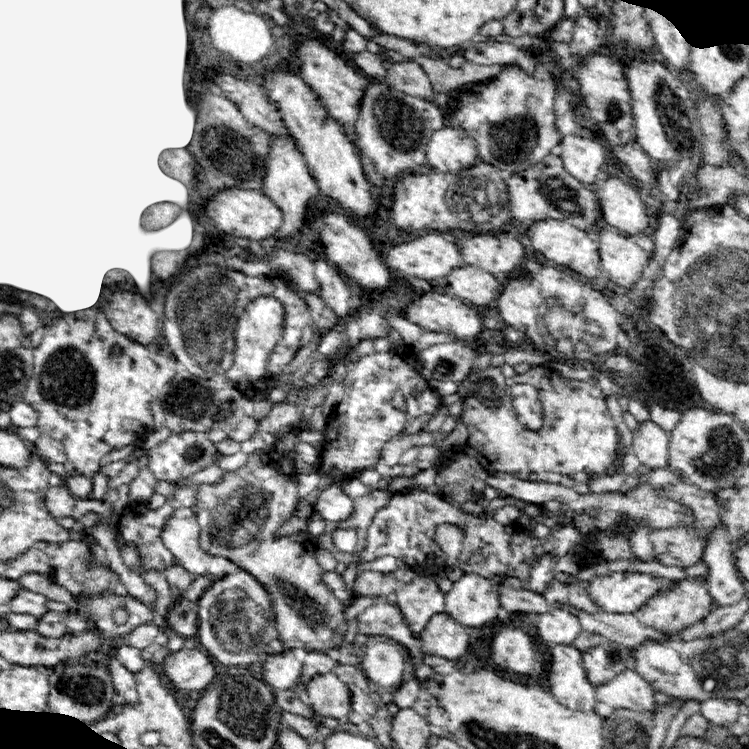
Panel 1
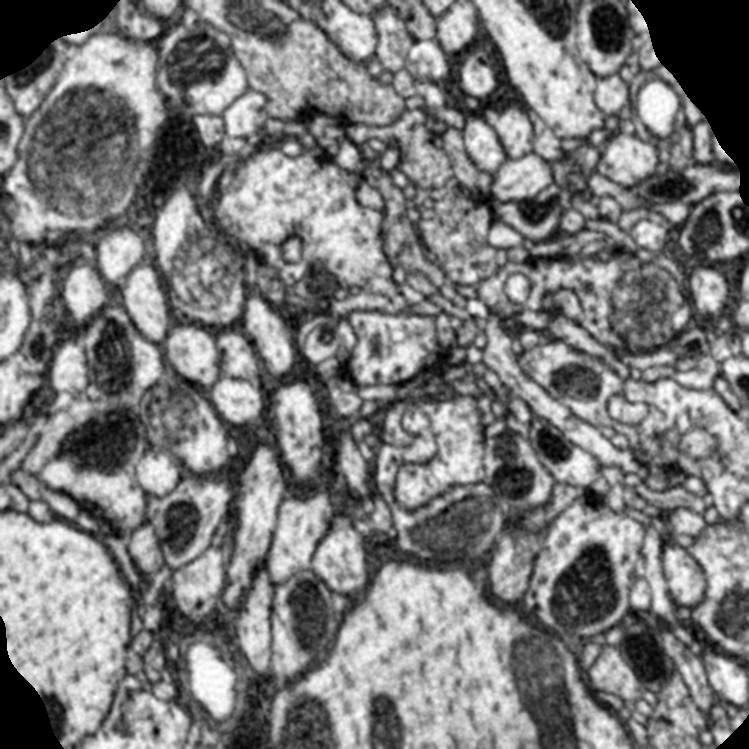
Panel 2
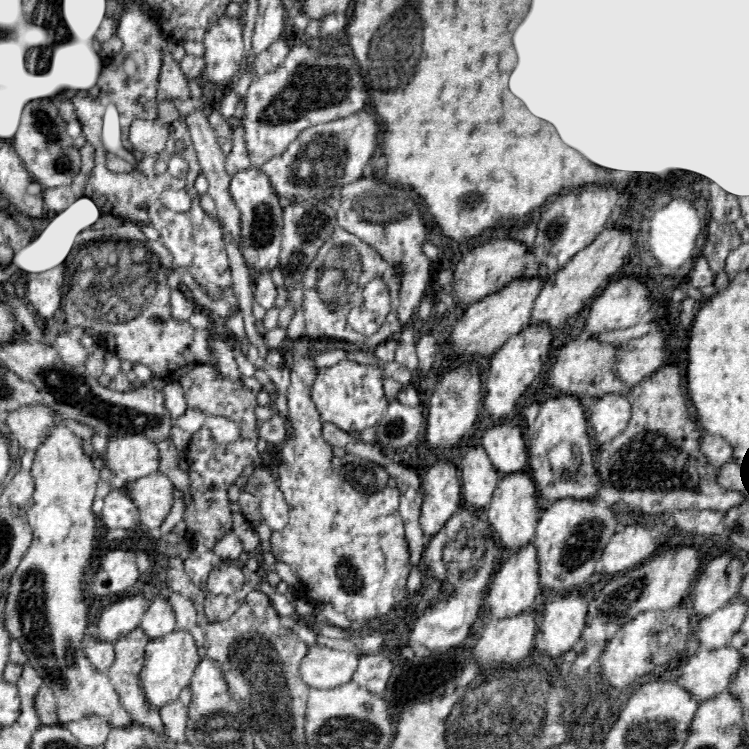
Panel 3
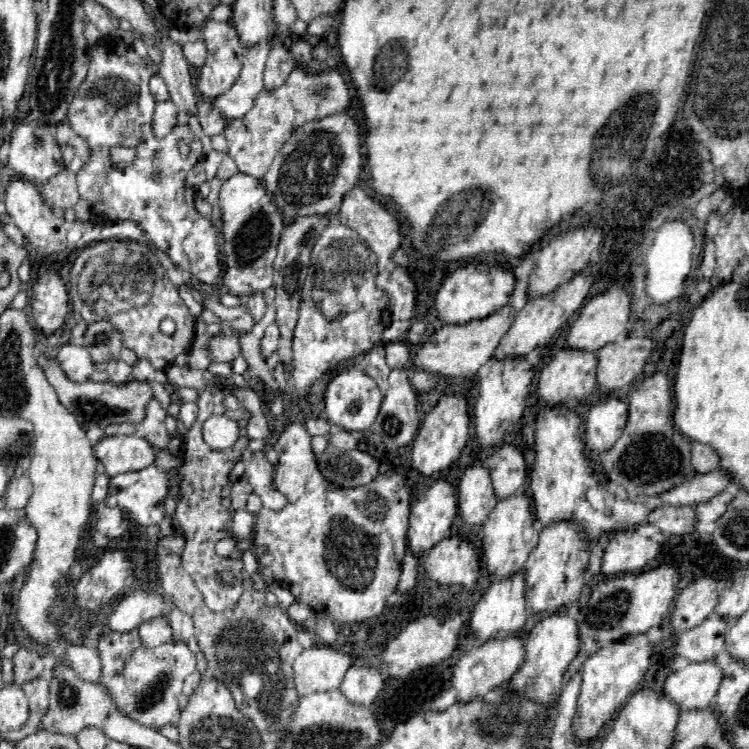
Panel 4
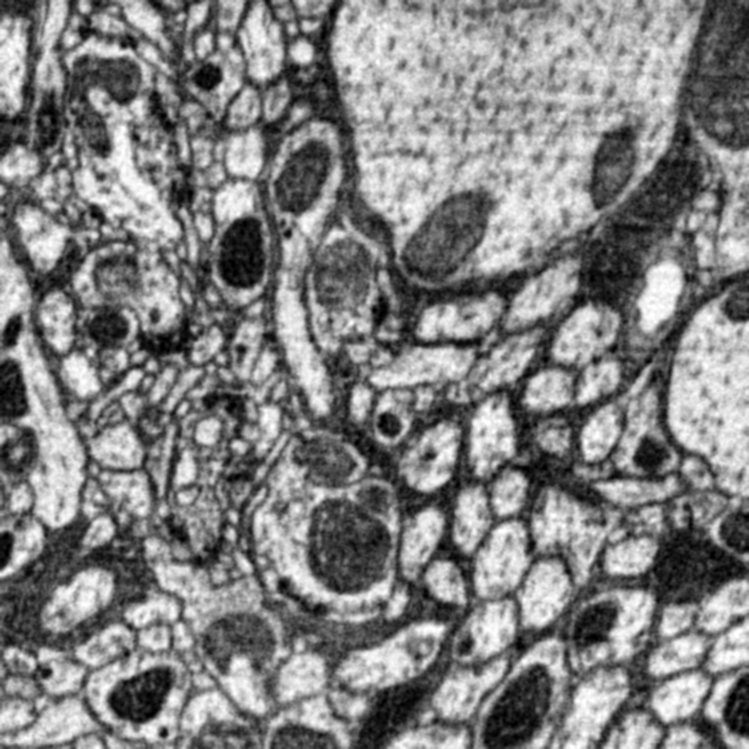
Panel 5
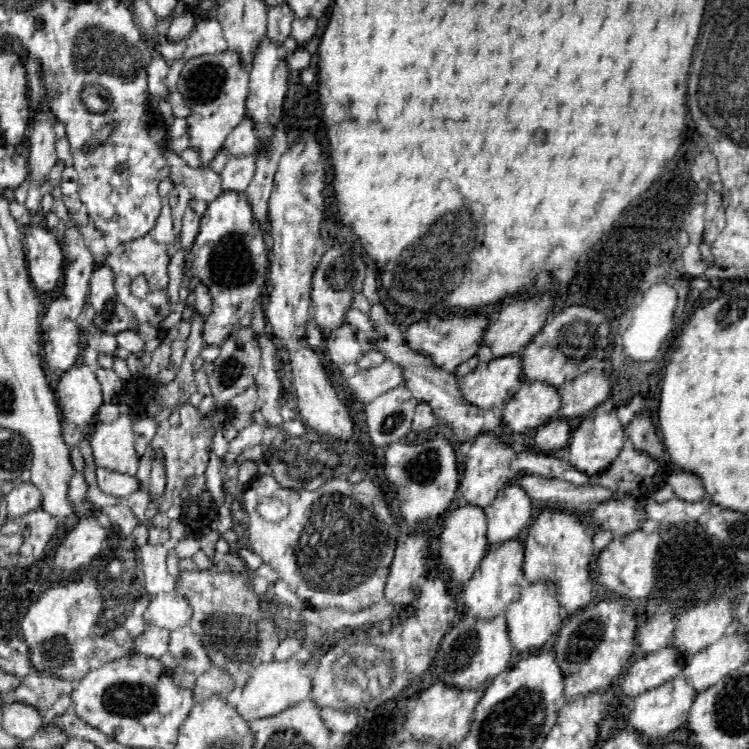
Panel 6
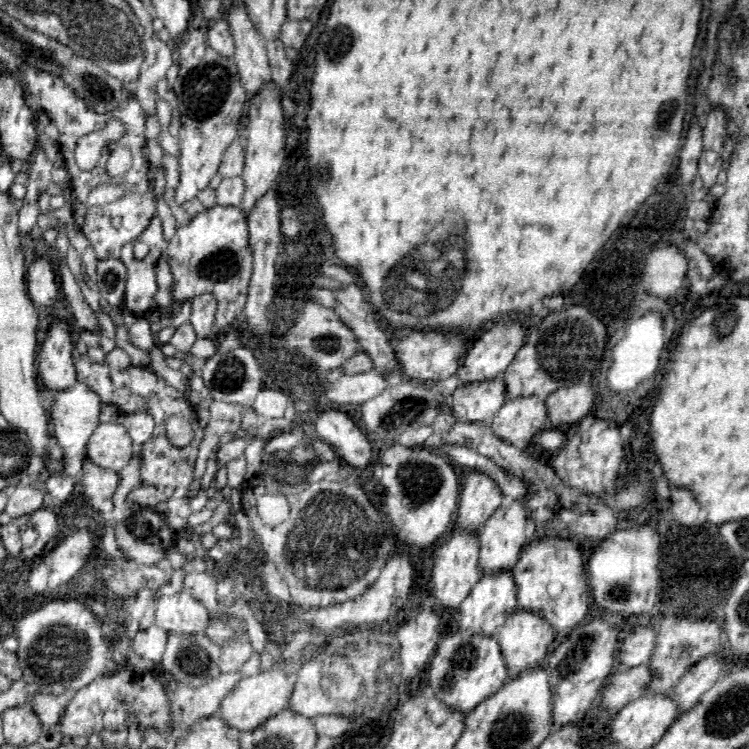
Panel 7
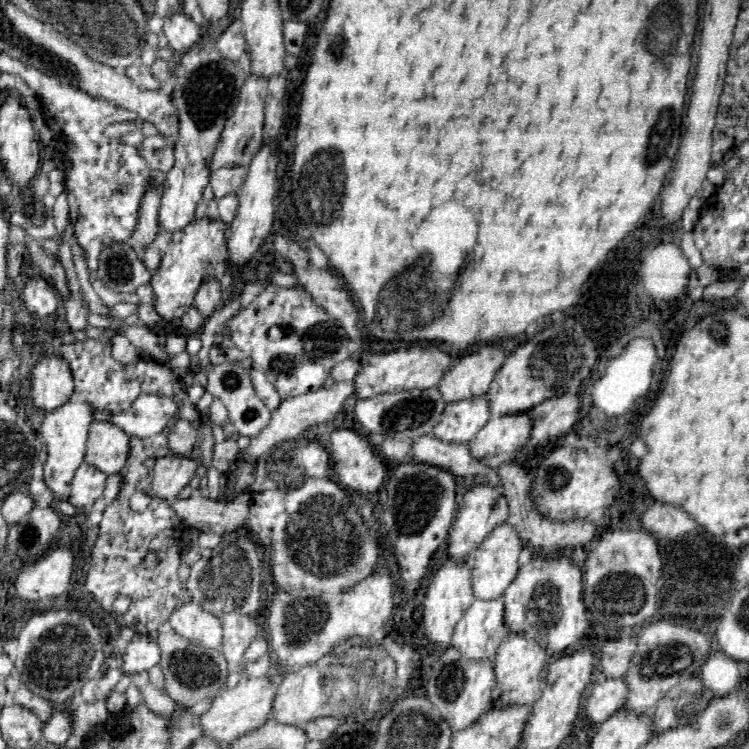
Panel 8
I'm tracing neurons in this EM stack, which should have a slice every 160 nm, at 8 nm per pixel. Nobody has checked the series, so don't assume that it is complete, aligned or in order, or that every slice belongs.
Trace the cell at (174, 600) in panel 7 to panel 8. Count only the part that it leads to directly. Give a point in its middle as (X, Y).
(188, 620)

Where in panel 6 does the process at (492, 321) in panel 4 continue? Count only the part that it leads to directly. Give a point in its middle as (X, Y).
(368, 384)

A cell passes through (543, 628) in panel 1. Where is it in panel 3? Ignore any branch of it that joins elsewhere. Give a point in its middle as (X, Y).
(159, 620)

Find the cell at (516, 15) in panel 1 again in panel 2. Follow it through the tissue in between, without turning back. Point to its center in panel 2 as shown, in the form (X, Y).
(7, 494)

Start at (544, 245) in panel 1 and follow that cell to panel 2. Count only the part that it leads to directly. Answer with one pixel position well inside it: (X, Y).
(144, 302)

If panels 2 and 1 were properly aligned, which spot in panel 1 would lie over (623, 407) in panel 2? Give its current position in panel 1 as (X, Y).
(179, 531)

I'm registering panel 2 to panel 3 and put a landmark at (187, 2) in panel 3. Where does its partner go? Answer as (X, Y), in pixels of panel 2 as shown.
(735, 585)

